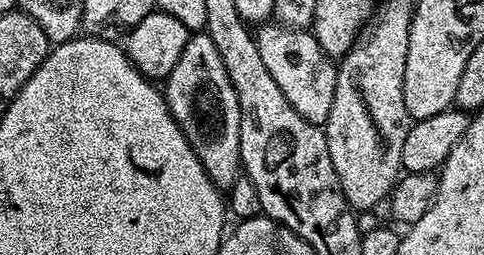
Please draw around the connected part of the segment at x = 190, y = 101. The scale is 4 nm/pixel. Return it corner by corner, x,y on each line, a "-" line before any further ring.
204,32
191,33
188,44
184,44
184,52
180,52
180,60
176,60
176,68
164,80
164,93
170,115
184,132
190,147
196,152
204,172
216,184
218,189
229,191
231,184
240,177
242,157
240,156
240,104
236,96
236,88
232,88
232,80
224,68
224,60
220,60
220,52
216,52
216,44

